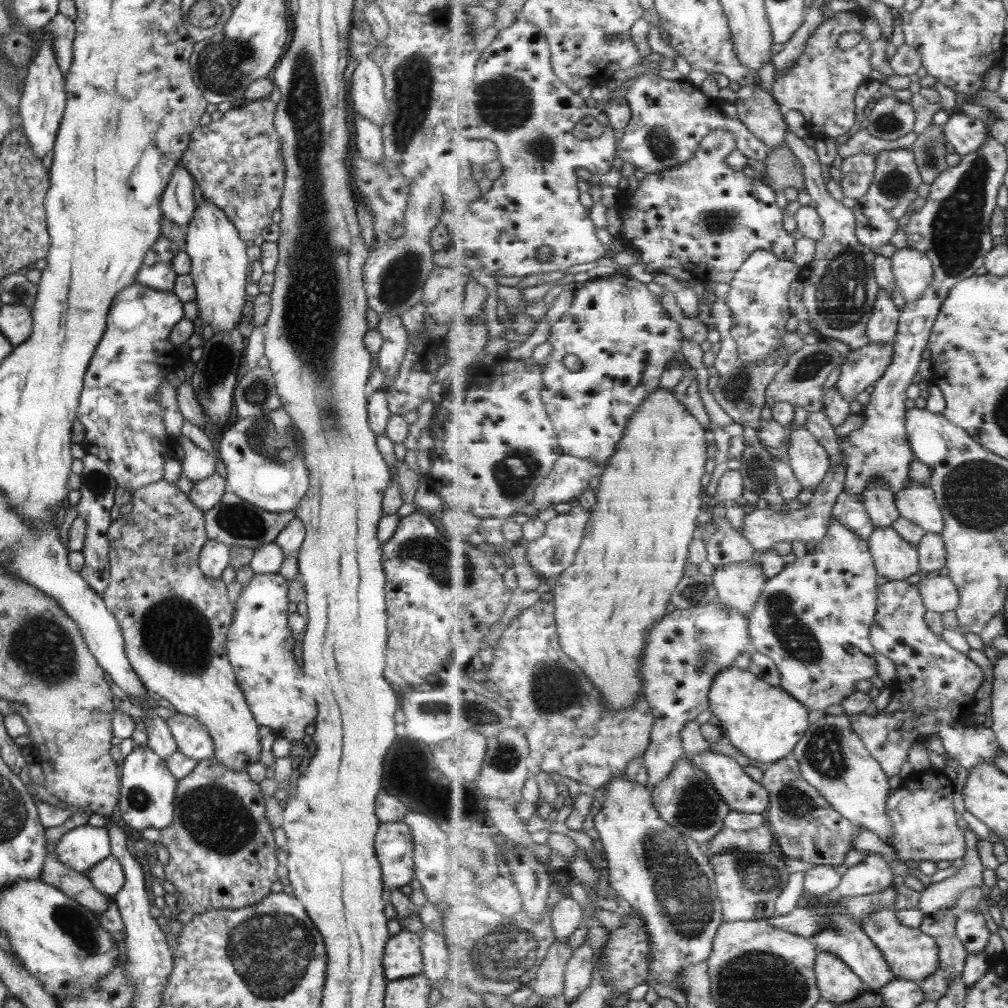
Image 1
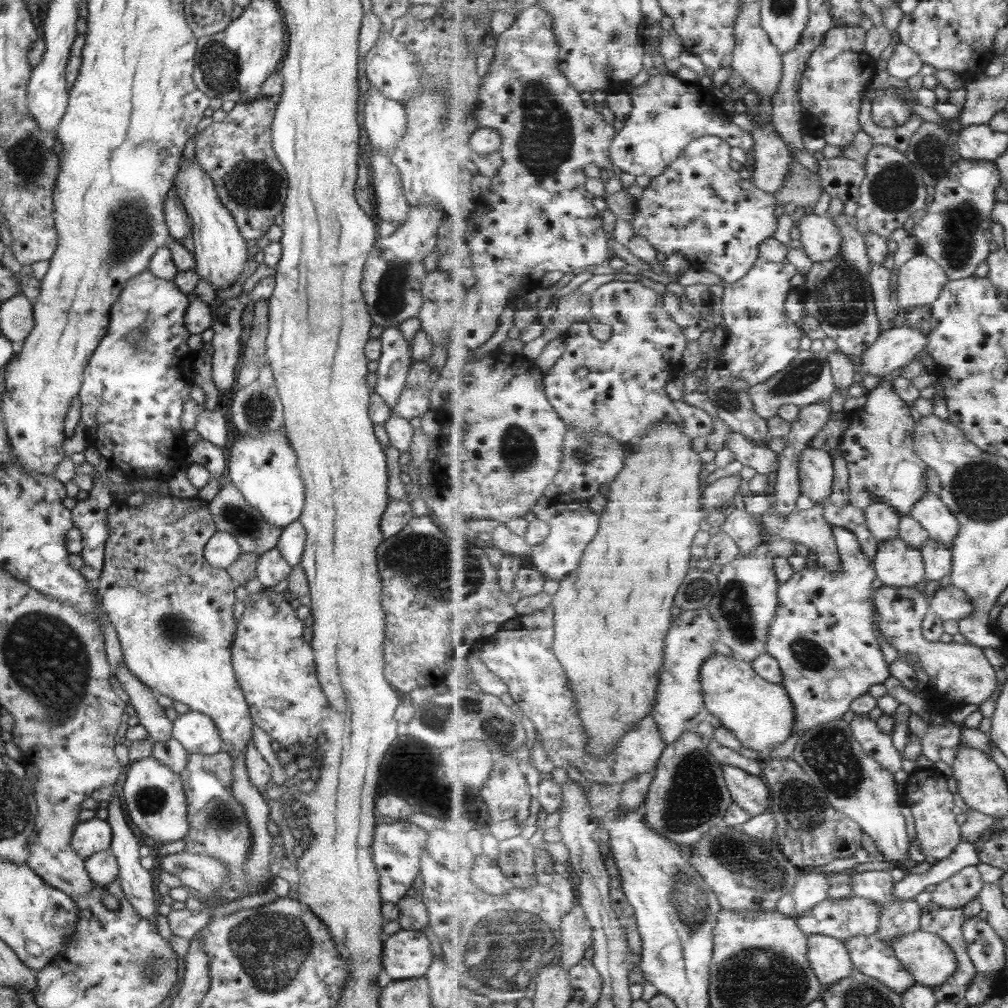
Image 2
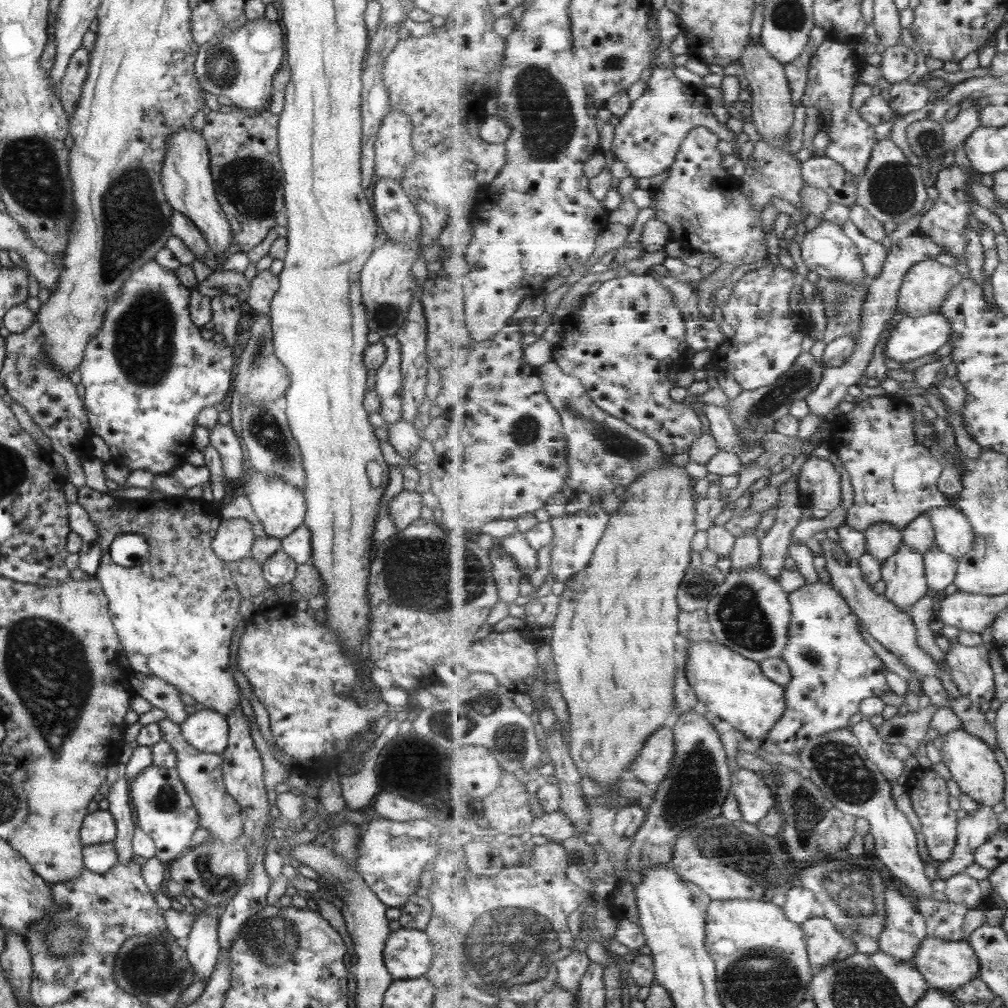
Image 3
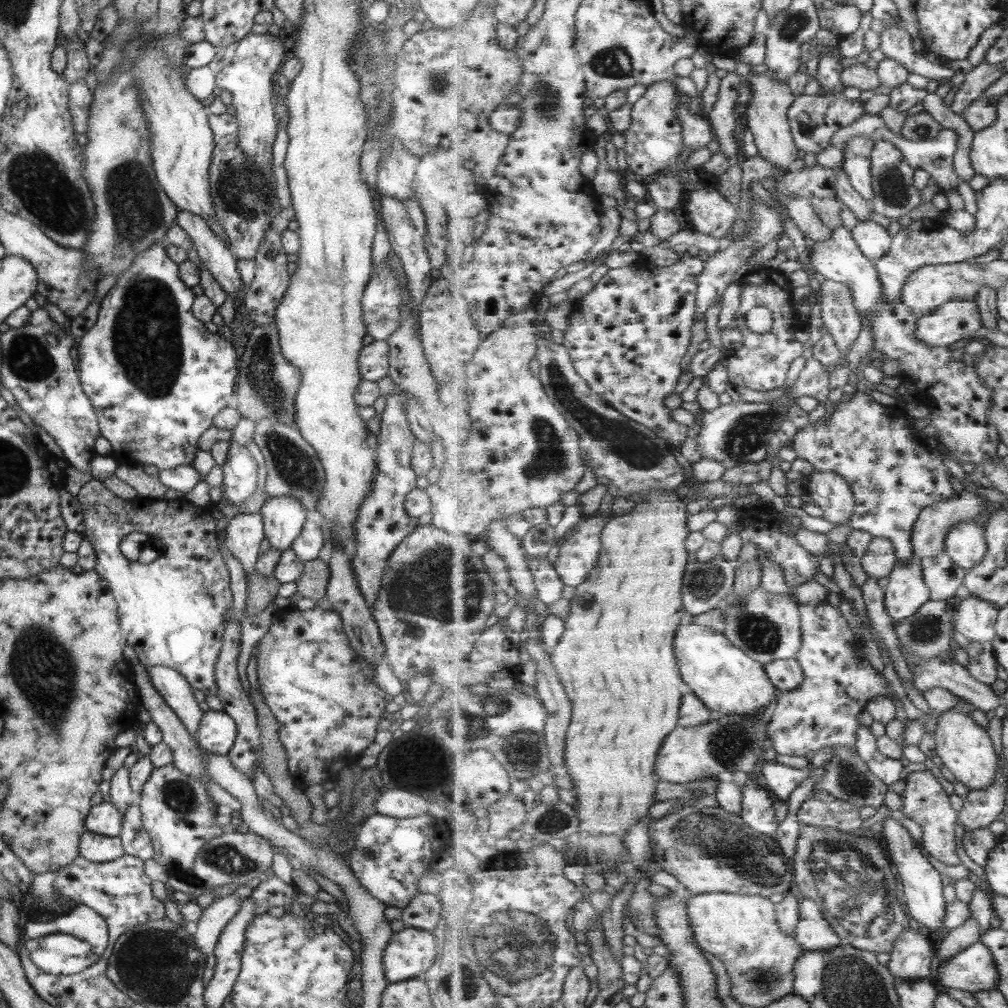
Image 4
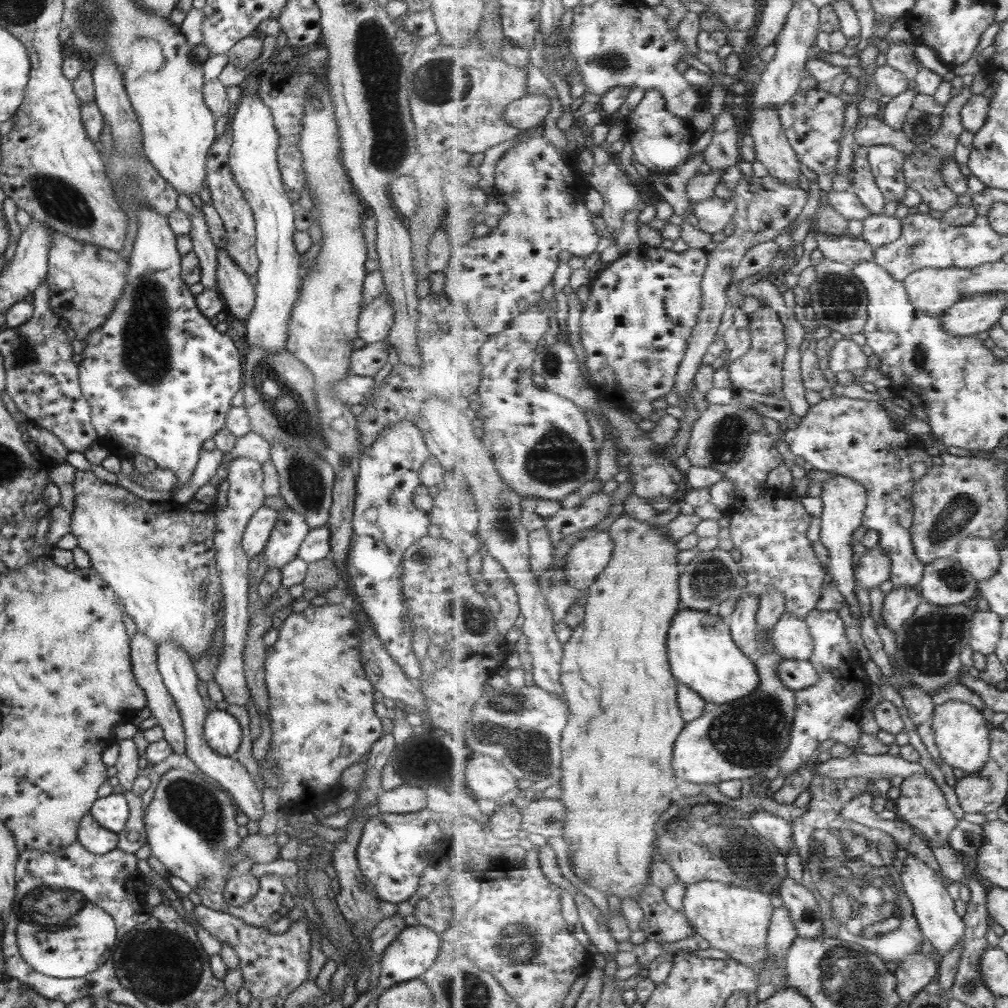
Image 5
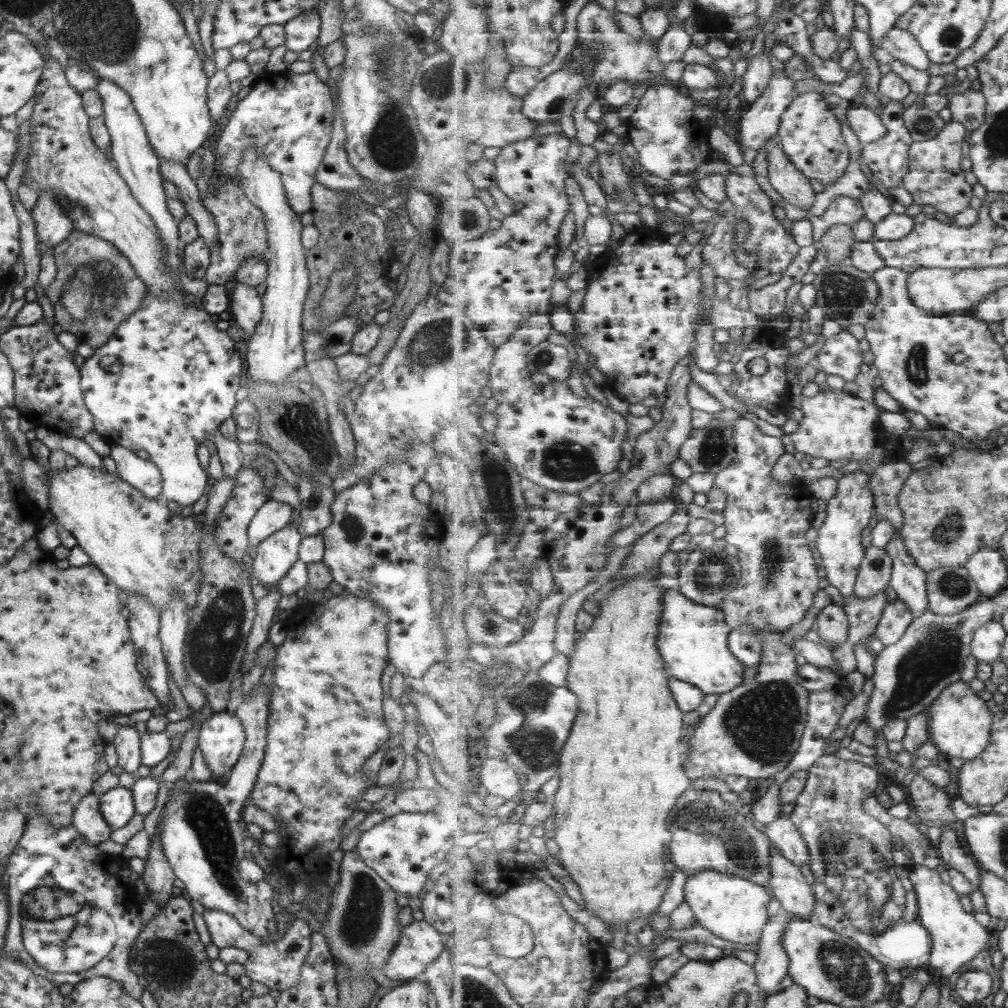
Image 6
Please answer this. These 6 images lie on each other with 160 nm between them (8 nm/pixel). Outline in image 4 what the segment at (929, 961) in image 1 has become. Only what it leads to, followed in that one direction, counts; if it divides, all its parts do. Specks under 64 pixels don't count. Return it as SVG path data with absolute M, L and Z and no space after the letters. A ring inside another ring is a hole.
M986 943L972 944L953 958L936 962L937 982L946 988L959 988L969 993L998 988L1000 974L994 953Z

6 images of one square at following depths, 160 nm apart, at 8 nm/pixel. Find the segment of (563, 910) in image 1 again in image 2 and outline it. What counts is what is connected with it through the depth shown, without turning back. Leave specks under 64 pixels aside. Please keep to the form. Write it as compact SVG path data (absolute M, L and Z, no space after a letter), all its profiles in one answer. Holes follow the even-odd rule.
M580 904L562 920L562 945L561 964L568 971L584 959L585 950L592 946L592 928Z

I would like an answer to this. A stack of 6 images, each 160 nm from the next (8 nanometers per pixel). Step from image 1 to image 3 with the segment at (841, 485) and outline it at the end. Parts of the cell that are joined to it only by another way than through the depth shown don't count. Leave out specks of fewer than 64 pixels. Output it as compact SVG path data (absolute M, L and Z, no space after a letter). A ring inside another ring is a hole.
M826 538L822 544L823 556L826 558L826 568L831 576L832 588L837 589L843 596L843 600L850 604L853 612L860 618L860 624L867 627L867 630L883 645L885 649L897 656L911 674L908 678L909 692L906 696L908 711L917 712L921 709L919 692L922 693L923 684L921 676L941 676L939 664L919 648L917 644L917 630L909 612L905 612L895 603L887 600L884 595L875 594L871 585L867 584L866 578L862 576L862 569L859 559L850 558L838 541Z

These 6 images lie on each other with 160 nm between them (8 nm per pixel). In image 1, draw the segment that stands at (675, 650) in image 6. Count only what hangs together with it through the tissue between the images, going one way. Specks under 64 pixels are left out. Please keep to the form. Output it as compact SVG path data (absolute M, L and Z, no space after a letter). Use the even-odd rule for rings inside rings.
M735 665L727 667L715 678L710 690L710 712L718 719L719 728L737 750L748 758L760 761L764 766L786 759L795 750L798 742L809 730L809 709L791 693L780 686L769 684L753 671L742 670Z

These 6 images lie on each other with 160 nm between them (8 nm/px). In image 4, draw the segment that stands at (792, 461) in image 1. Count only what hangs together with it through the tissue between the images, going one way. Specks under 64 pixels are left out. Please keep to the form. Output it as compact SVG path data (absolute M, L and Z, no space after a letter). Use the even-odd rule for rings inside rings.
M814 469L807 476L806 489L811 501L824 512L824 519L838 528L849 525L856 500L851 485L836 472Z

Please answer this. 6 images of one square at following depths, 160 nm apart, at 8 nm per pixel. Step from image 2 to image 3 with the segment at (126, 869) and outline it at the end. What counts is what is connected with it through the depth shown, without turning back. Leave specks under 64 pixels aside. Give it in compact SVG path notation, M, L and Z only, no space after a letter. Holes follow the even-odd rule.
M118 779L109 787L107 795L108 811L113 817L116 828L115 838L112 840L117 862L128 864L134 855L132 851L132 836L136 827L133 807L129 799L128 779Z

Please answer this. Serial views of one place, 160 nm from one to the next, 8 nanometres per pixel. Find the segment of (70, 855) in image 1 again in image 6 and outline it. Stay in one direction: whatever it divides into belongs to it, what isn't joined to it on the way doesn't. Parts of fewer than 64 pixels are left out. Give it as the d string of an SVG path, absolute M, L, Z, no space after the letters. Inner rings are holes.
M118 785L98 796L100 813L111 830L123 828L136 813L132 800L131 790Z

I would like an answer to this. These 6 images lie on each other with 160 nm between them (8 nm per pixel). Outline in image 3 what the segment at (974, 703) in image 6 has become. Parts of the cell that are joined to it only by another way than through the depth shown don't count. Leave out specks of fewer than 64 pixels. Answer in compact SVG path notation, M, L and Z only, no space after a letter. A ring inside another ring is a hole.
M955 730L946 734L943 740L943 747L940 750L942 762L950 770L953 780L960 787L960 790L970 798L977 801L980 806L994 807L1003 800L1005 796L1005 774L999 766L995 752L978 736L962 730Z

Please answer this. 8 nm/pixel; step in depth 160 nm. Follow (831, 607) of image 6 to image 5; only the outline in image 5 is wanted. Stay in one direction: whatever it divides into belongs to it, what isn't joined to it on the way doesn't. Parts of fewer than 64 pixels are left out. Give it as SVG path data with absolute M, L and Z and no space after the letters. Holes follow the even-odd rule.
M815 608L806 616L805 622L815 641L815 654L810 662L819 673L820 679L803 690L796 690L798 706L790 746L777 764L779 774L784 778L798 771L799 766L803 766L811 758L811 754L815 754L817 746L825 740L836 740L858 752L862 732L857 722L861 720L859 713L864 708L863 700L872 685L865 673L864 664L855 658L851 650L845 632L845 620L839 616L837 609Z

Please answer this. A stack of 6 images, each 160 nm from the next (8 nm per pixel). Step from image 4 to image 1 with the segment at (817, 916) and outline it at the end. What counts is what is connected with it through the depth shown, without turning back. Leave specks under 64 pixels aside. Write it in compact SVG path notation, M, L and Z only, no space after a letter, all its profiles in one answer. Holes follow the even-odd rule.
M832 952L818 953L815 970L823 1000L836 1006L855 1001L869 989L868 984Z

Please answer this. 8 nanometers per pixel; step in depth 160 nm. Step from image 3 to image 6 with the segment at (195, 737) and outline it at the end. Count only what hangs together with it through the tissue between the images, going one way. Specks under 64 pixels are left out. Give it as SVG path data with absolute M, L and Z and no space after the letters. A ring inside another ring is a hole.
M226 711L213 713L201 722L196 746L214 781L220 781L219 776L225 776L237 762L244 740L245 733L239 719Z

